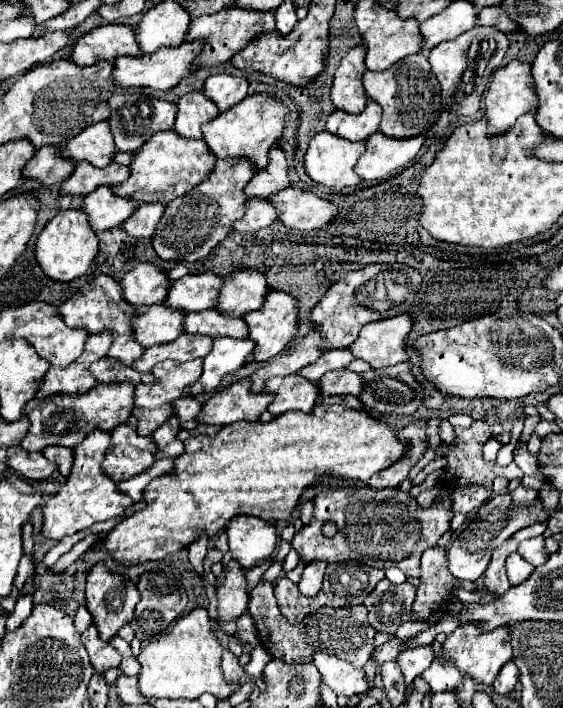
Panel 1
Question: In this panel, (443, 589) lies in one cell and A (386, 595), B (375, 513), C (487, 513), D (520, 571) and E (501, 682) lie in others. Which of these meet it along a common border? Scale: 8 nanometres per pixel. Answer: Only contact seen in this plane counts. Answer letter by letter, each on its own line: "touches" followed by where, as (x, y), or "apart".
A: touches (413, 603)
B: touches (421, 557)
C: touches (451, 572)
D: apart
E: apart

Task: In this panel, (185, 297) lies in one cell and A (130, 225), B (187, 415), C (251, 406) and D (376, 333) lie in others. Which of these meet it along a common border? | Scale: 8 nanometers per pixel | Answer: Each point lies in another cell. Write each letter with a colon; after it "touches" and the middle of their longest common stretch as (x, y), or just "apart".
A: apart
B: apart
C: apart
D: apart

